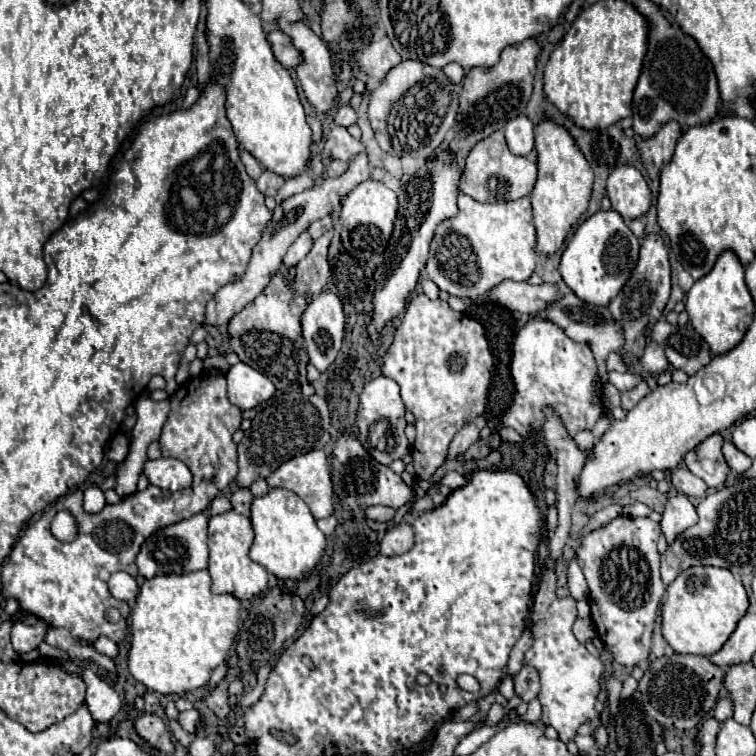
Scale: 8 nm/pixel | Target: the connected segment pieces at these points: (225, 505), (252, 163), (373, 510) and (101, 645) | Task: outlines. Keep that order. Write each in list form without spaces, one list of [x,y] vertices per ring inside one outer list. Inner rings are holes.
[[[216,496],[214,500],[212,500],[212,504],[210,504],[210,514],[222,514],[222,512],[228,512],[228,510],[232,510],[232,504],[230,504],[230,500],[226,498],[226,496]]]
[[[240,150],[240,156],[242,156],[242,164],[244,164],[246,170],[248,170],[248,176],[254,178],[254,180],[258,180],[260,174],[264,172],[264,168],[260,166],[260,162],[258,162],[252,154],[248,154],[246,150]]]
[[[370,506],[366,508],[366,518],[370,520],[378,520],[378,522],[390,522],[394,518],[394,508],[386,508],[386,506]]]
[[[106,636],[98,638],[98,640],[94,642],[94,648],[96,648],[96,652],[100,652],[100,654],[112,658],[112,660],[118,656],[118,646],[116,646],[112,640],[108,640]]]

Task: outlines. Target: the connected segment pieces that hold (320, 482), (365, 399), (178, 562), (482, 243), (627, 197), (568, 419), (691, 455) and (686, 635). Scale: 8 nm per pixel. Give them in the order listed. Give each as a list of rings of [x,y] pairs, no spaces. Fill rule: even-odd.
[[[310,450],[306,454],[290,458],[276,472],[272,472],[266,478],[266,482],[270,488],[288,488],[296,492],[310,506],[310,512],[316,520],[326,518],[334,512],[334,488],[330,480],[330,460],[326,458],[324,450]]]
[[[378,376],[378,378],[370,380],[370,382],[362,388],[362,394],[360,394],[360,408],[358,408],[358,416],[356,416],[358,440],[360,440],[360,444],[372,454],[372,458],[374,458],[376,462],[384,464],[384,466],[388,466],[392,460],[402,458],[404,454],[410,452],[410,450],[408,450],[408,440],[406,440],[406,436],[404,436],[404,428],[406,428],[404,410],[406,410],[406,408],[404,408],[404,402],[402,402],[402,398],[400,398],[400,388],[398,388],[398,384],[396,384],[394,380],[390,380],[388,376]],[[382,418],[388,420],[388,424],[390,424],[390,430],[388,430],[388,434],[386,434],[388,446],[386,446],[384,452],[372,448],[372,446],[370,446],[370,440],[368,440],[368,430],[370,430],[370,426],[376,424],[376,422],[382,420]]]
[[[204,512],[194,514],[178,524],[158,530],[140,548],[136,558],[138,572],[144,578],[154,578],[158,574],[186,574],[194,570],[204,570],[208,566],[208,516]]]
[[[460,192],[458,214],[438,224],[424,270],[440,290],[458,298],[476,298],[504,280],[528,280],[536,264],[536,230],[528,196],[512,202],[482,204]]]
[[[622,164],[622,168],[614,168],[610,172],[606,192],[612,208],[618,210],[626,220],[640,218],[652,204],[652,194],[642,172],[630,164]]]
[[[532,314],[518,330],[514,340],[514,354],[510,372],[516,384],[516,394],[510,410],[502,416],[502,424],[528,436],[532,430],[542,430],[544,406],[554,406],[564,418],[566,430],[574,436],[578,430],[592,430],[602,416],[600,400],[594,396],[596,388],[596,360],[588,344],[570,340],[558,324]]]
[[[712,434],[706,440],[702,440],[702,444],[698,444],[684,456],[684,464],[710,488],[722,486],[730,474],[730,468],[722,456],[722,436]]]
[[[692,566],[668,586],[662,606],[662,634],[678,654],[710,656],[718,652],[748,610],[744,584],[726,568]]]

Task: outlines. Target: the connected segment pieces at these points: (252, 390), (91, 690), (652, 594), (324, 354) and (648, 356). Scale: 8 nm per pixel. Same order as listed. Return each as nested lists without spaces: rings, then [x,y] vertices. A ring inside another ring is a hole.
[[[244,362],[234,364],[228,374],[228,400],[240,410],[256,408],[260,402],[266,402],[274,394],[274,384],[260,374],[258,370],[246,366]]]
[[[82,666],[82,680],[86,682],[86,704],[96,722],[110,722],[122,708],[118,692],[90,668]]]
[[[618,516],[582,538],[576,560],[590,586],[590,608],[594,628],[606,650],[622,666],[648,660],[658,604],[664,594],[660,580],[660,554],[656,542],[660,524],[650,518]]]
[[[332,292],[314,296],[302,316],[302,332],[310,356],[310,364],[324,372],[336,360],[344,336],[342,302]]]
[[[658,344],[646,346],[640,362],[642,362],[642,368],[644,368],[648,374],[662,374],[662,372],[668,368],[666,354],[664,354],[662,346],[658,346]]]

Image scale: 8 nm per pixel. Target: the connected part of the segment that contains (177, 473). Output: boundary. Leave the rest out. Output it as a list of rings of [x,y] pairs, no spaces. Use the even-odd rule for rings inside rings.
[[[176,458],[148,460],[144,464],[144,474],[148,476],[150,484],[168,492],[178,492],[192,484],[192,472],[184,462]]]

